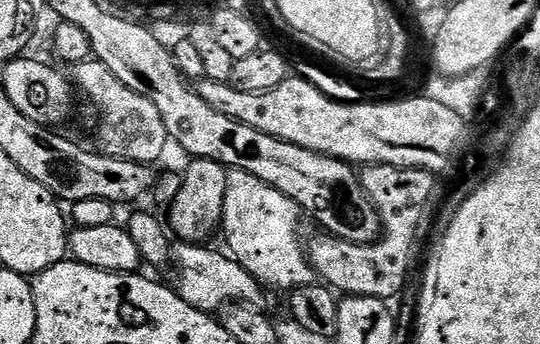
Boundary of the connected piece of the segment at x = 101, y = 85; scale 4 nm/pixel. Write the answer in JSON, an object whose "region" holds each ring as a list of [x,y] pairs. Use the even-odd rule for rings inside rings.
{"region":[[[95,61],[77,63],[74,71],[76,71],[77,80],[75,79],[75,82],[78,87],[78,82],[80,82],[85,97],[96,106],[96,111],[100,114],[100,128],[96,131],[96,139],[100,142],[98,144],[99,150],[110,157],[129,159],[149,165],[159,164],[168,134],[166,133],[166,125],[162,125],[162,117],[158,113],[158,109],[154,109],[154,101],[146,101],[146,97],[142,97],[142,93],[134,93],[134,89],[122,85],[122,81],[118,81],[118,77],[114,77],[114,73],[110,73],[110,69],[106,69],[106,65],[101,63]]]}

